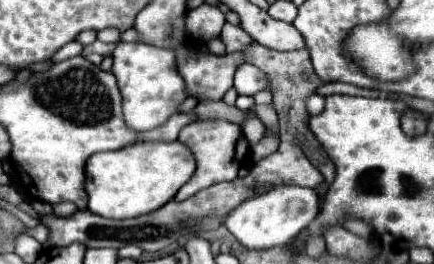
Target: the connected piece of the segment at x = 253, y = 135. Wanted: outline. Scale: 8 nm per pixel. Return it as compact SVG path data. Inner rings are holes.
M250 111L250 119L244 123L244 135L250 141L250 145L256 145L264 137L264 131L266 129L264 129L262 121L256 115L252 115L252 111Z

